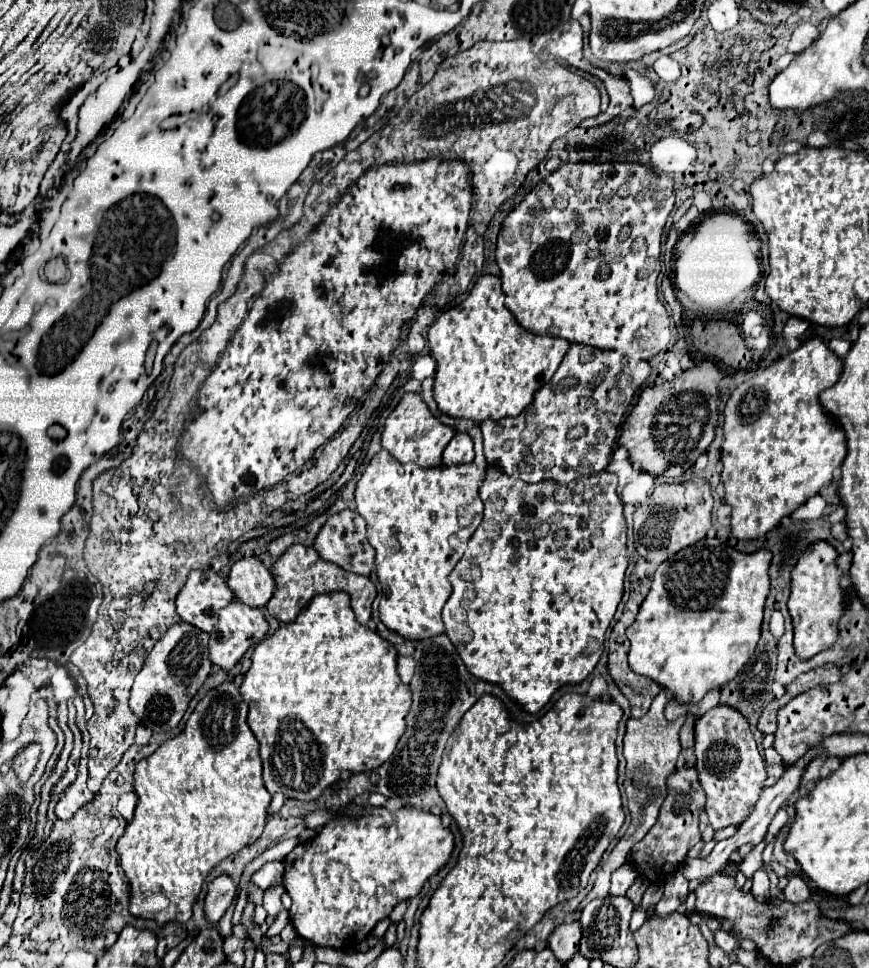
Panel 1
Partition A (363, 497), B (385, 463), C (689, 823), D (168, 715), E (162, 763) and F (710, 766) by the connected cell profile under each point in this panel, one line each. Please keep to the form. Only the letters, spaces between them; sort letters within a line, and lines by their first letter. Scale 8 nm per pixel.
A B
C
D
E
F

